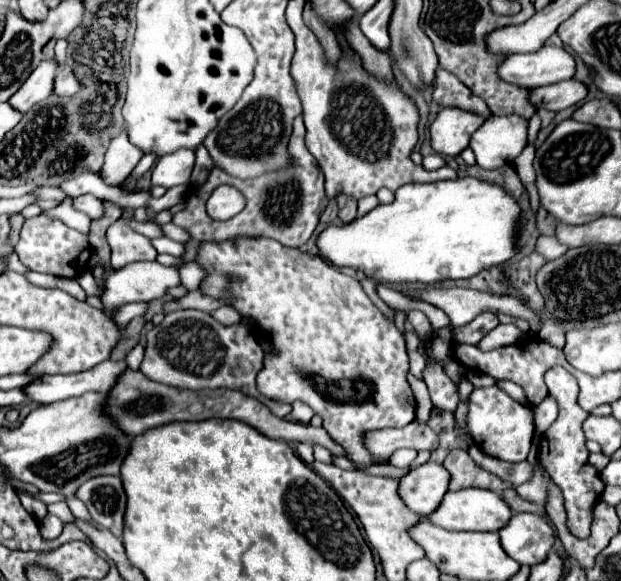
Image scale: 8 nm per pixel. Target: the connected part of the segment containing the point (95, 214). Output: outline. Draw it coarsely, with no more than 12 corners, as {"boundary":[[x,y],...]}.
{"boundary":[[94,195],[72,199],[74,209],[90,219],[104,215],[102,201]]}

